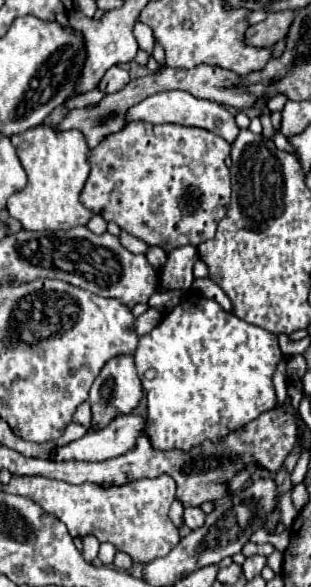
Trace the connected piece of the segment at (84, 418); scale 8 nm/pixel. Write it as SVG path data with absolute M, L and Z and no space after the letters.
M85 401L83 405L79 405L79 409L75 411L75 415L73 415L73 421L75 423L79 423L79 425L83 425L85 429L91 429L91 423L93 423L93 417L91 417L91 407L89 407L89 403Z

